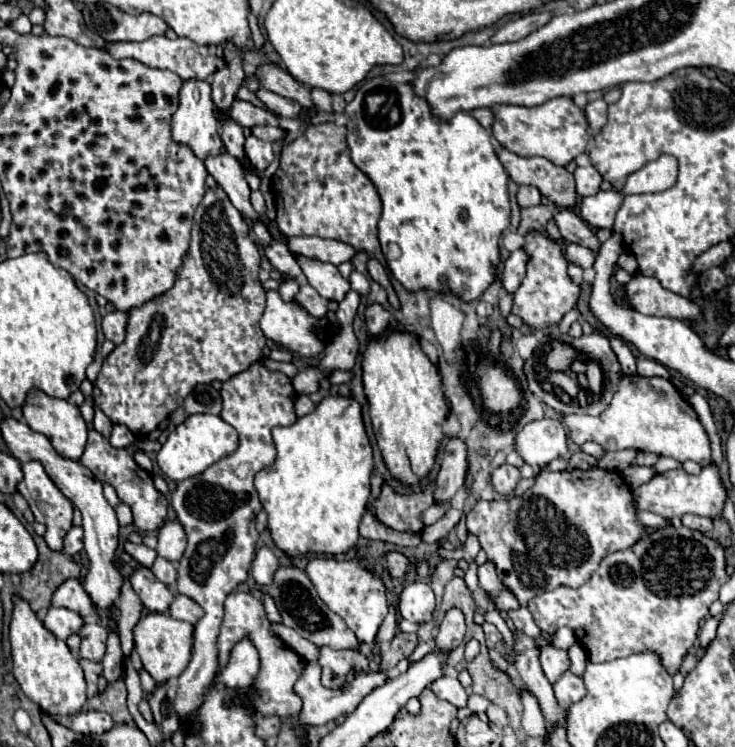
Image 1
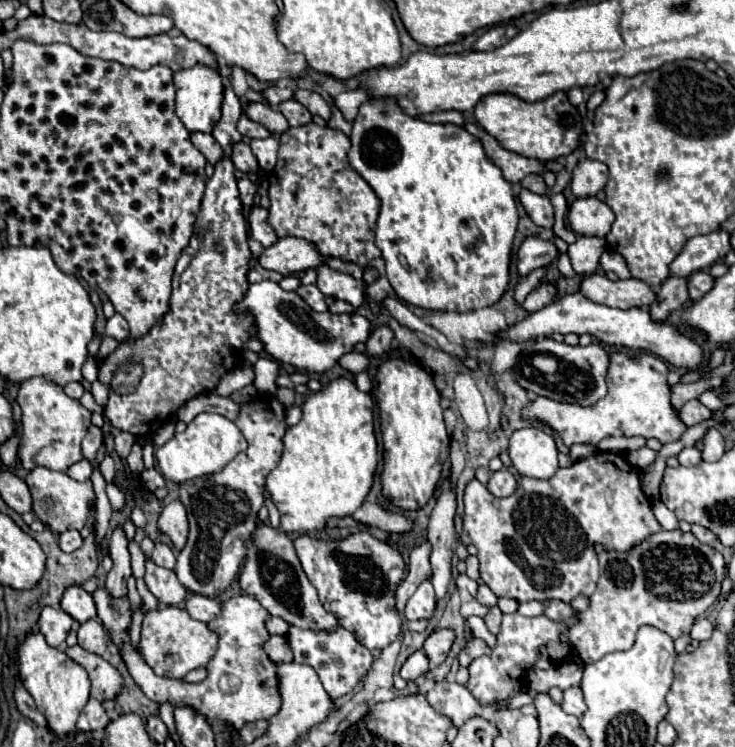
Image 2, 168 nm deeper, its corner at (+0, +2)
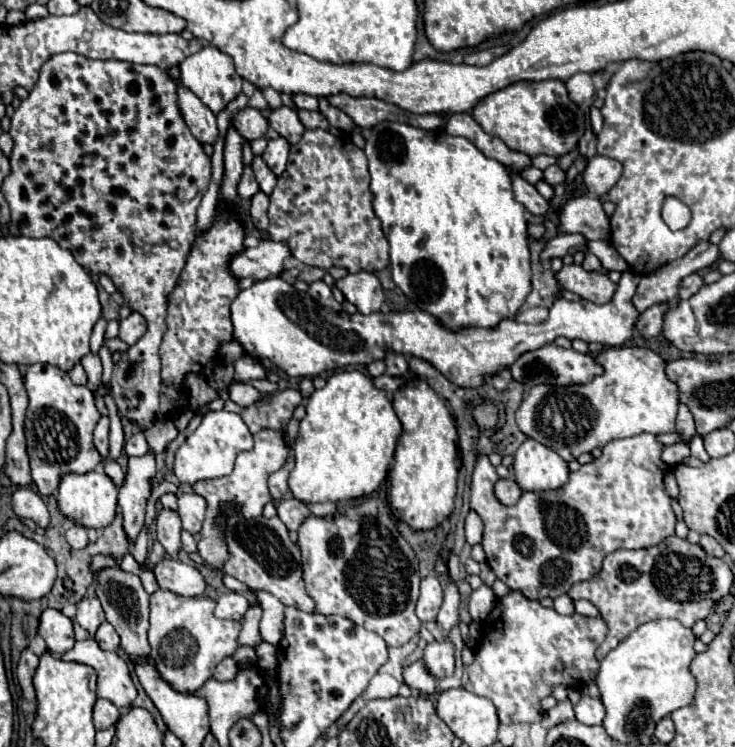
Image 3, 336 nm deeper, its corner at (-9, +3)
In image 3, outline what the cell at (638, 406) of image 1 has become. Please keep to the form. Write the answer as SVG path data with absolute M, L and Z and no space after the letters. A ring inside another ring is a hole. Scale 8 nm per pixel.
M619 346L597 354L597 362L605 368L601 376L583 386L555 388L547 384L533 386L517 410L517 426L533 440L553 448L565 462L567 456L577 458L593 448L603 448L617 438L637 436L641 432L663 434L675 432L677 418L677 384L665 376L665 360L649 348ZM557 390L573 390L563 394L563 402L555 402Z

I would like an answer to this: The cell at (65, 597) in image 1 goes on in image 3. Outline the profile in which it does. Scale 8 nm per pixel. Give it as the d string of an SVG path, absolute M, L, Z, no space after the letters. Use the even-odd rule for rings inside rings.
M83 596L81 602L77 604L77 614L75 614L75 622L79 626L83 626L89 634L95 634L99 624L105 620L105 614L103 614L103 608L101 608L101 602L97 598L89 598L89 596Z

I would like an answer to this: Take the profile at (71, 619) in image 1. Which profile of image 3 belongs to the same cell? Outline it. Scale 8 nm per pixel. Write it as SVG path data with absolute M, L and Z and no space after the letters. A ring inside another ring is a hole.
M47 608L41 614L39 620L39 634L47 642L47 650L55 656L61 656L63 652L71 650L75 644L75 634L73 634L73 620L61 614L59 610Z

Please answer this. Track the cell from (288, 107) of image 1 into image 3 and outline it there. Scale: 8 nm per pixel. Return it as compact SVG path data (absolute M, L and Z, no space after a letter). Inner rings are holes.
M297 110L299 120L305 128L323 128L329 130L329 122L325 120L325 116L321 112L309 112L309 110Z

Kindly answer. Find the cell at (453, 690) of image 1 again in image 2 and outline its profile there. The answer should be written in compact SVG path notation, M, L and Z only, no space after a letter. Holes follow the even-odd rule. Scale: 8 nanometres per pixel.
M440 681L426 693L428 703L442 715L446 715L456 729L460 729L468 719L482 713L480 703L468 693L464 685L454 681Z

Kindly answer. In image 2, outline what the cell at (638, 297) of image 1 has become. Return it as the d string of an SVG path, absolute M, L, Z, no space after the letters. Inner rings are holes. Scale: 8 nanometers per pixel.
M598 273L582 279L580 293L594 303L620 309L648 307L656 301L656 293L648 285L644 285L644 281L610 281Z

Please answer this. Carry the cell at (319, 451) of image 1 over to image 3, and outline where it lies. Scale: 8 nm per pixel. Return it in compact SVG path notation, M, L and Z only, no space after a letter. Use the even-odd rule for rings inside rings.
M359 370L335 372L325 388L315 390L307 402L307 414L301 420L301 430L291 446L295 468L289 474L289 490L293 498L307 504L317 502L351 502L355 498L365 498L373 494L385 480L389 464L393 460L395 444L401 434L401 422L393 412L391 400L383 390L377 390L371 376Z

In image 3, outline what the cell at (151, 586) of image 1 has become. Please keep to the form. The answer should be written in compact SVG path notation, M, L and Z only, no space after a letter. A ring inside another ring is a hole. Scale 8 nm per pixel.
M163 558L157 566L155 566L155 578L157 584L163 590L169 590L177 596L201 596L205 590L205 580L201 576L201 572L195 566L183 564L181 560L171 560L171 558Z

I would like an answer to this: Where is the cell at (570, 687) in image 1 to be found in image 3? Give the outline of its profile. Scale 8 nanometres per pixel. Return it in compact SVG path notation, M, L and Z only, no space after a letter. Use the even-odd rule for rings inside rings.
M583 694L581 700L575 704L575 718L583 724L601 724L603 716L605 716L605 708L599 698L591 698Z

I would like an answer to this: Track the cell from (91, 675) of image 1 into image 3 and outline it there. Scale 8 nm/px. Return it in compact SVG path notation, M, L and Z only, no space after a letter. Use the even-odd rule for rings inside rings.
M93 638L75 642L75 646L61 658L81 662L97 670L97 698L107 698L117 708L131 706L137 698L137 688L131 680L127 662L117 652L101 650Z

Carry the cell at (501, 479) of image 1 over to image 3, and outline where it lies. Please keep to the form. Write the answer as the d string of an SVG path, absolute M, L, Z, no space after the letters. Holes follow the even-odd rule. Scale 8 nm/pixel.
M499 478L497 484L495 484L495 496L499 498L501 504L505 506L511 506L515 504L519 498L521 498L521 488L519 484L513 480L513 478Z

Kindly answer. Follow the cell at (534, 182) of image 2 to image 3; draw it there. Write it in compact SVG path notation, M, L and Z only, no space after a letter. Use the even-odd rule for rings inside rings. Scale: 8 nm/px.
M549 166L547 170L543 170L543 182L547 182L549 186L561 184L565 180L565 172L559 166Z

